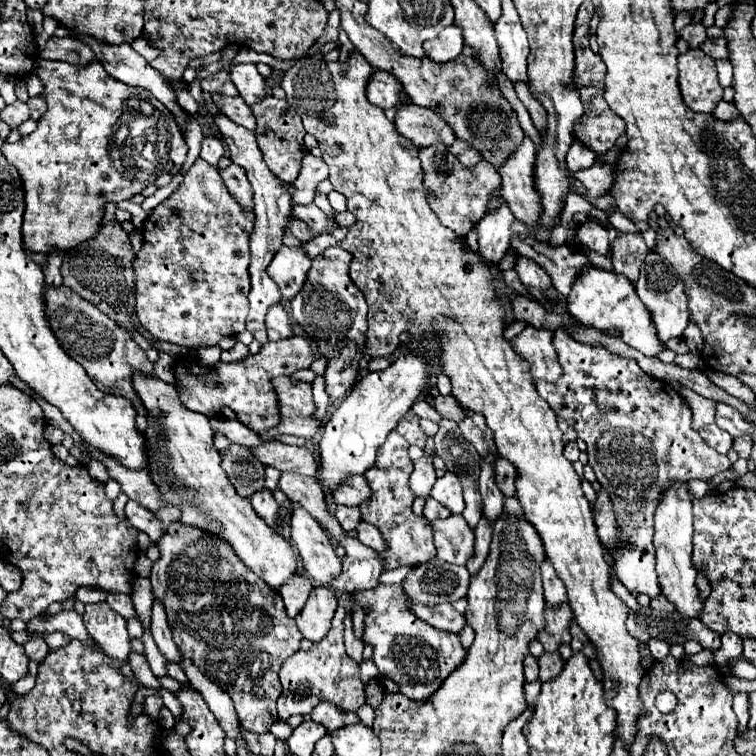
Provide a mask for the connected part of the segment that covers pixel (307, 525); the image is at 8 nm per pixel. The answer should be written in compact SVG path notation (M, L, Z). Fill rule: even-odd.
M293 503L291 539L299 549L307 577L321 587L331 587L331 581L341 573L341 559L335 555L333 543L323 527L301 505Z

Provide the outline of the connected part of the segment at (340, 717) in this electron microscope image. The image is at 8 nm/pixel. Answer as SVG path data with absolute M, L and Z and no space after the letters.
M327 701L313 709L311 719L317 721L317 723L321 723L327 729L327 733L331 733L331 731L335 731L335 729L339 729L343 725L351 725L351 723L357 723L359 721L359 717L355 713L341 711L335 705L329 705Z

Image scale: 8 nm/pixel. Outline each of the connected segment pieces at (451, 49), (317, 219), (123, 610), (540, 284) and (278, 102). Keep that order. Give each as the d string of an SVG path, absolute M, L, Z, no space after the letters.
M449 25L445 27L445 35L437 37L433 41L425 43L425 51L427 57L433 61L453 61L455 57L461 55L463 51L463 33L457 25Z
M293 203L291 205L291 217L299 217L301 221L305 221L311 229L315 229L319 233L323 233L329 227L335 227L335 221L327 219L325 213L315 203L309 203L309 205Z
M115 593L107 595L107 603L109 603L111 609L115 609L117 613L121 613L125 619L137 615L135 607L133 607L133 601L131 601L129 595L115 595Z
M519 257L515 271L519 273L519 279L525 287L537 287L537 289L549 289L551 287L551 277L545 273L545 269L541 265L537 265L531 259Z
M271 95L267 99L263 99L261 103L253 105L251 111L257 119L255 137L257 137L257 145L263 153L263 159L265 159L267 167L281 181L293 183L297 179L299 169L301 169L301 157L307 153L305 143L303 143L305 129L301 125L301 117L295 113L295 109L285 99L275 99Z

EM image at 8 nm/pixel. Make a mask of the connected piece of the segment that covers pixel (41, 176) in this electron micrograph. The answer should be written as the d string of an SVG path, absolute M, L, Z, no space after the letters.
M41 59L39 65L37 65L37 75L39 79L43 81L45 85L45 91L41 93L45 97L45 101L49 101L49 109L47 113L39 119L39 127L31 133L31 135L25 135L21 137L19 143L7 143L1 147L3 155L7 157L9 163L13 163L19 173L21 173L21 179L23 179L23 189L25 189L25 215L23 215L23 249L29 251L29 253L43 253L43 255L49 255L51 251L57 251L57 253L67 253L69 249L77 247L79 243L85 243L85 241L91 241L99 227L101 227L101 221L103 221L103 213L105 213L105 205L107 203L119 203L121 201L121 161L117 159L115 155L115 149L113 149L113 135L115 135L115 127L119 123L119 117L123 115L123 103L127 103L129 97L135 97L139 101L151 101L151 93L145 91L145 89L133 89L129 85L121 85L121 81L113 81L105 69L101 69L101 63L99 61L93 61L89 67L85 69L77 69L77 65L69 65L69 63L63 63L63 61L45 61Z

